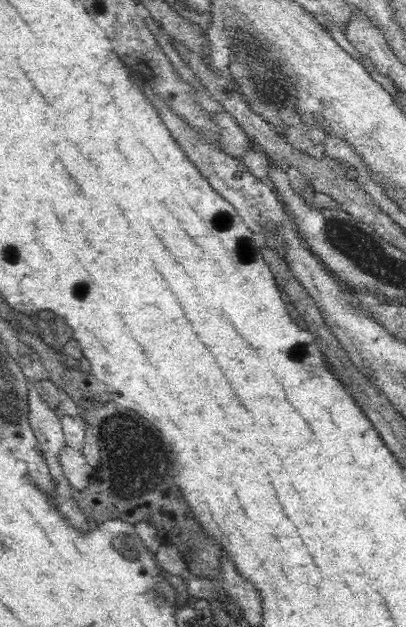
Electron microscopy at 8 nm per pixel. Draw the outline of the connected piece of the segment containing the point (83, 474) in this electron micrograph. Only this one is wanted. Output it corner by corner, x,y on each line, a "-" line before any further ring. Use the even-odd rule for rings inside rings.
64,445
58,452
58,463
72,488
81,490
87,486
94,468
86,461
82,451

